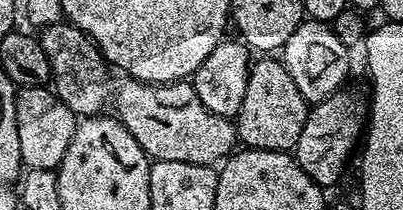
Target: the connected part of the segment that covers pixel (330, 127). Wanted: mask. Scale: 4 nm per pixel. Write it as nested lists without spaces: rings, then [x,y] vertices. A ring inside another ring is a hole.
[[[348,87],[337,89],[325,101],[317,101],[309,108],[302,135],[298,135],[294,156],[298,167],[302,167],[302,171],[306,171],[306,175],[310,175],[316,185],[329,187],[343,175],[344,164],[352,148],[355,145],[357,148],[365,132],[369,108],[369,98],[365,94],[363,97],[360,93],[351,93]]]

